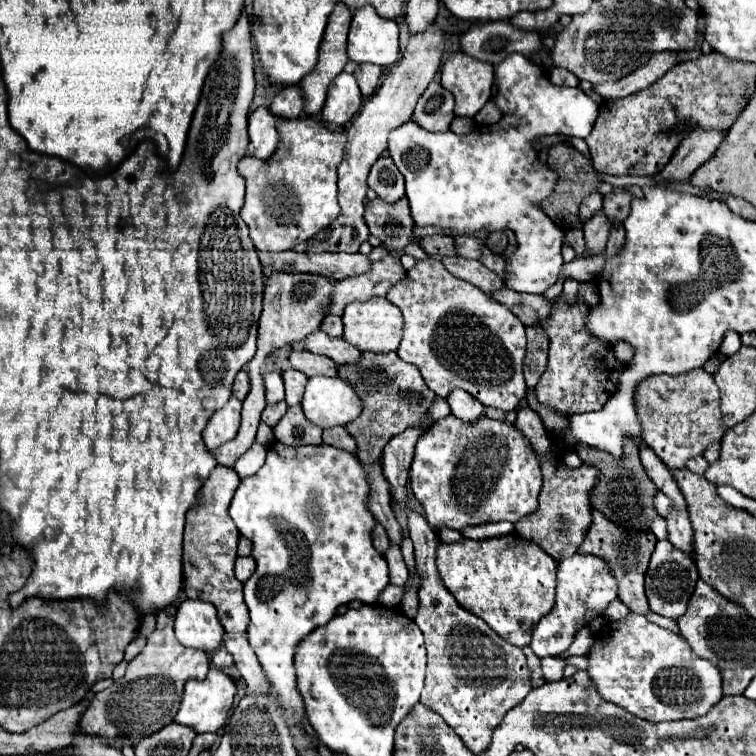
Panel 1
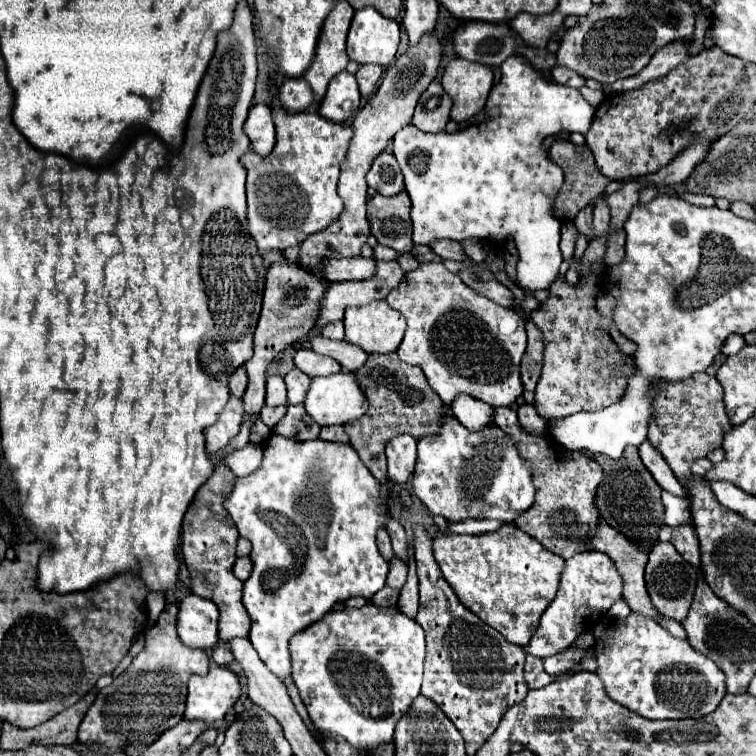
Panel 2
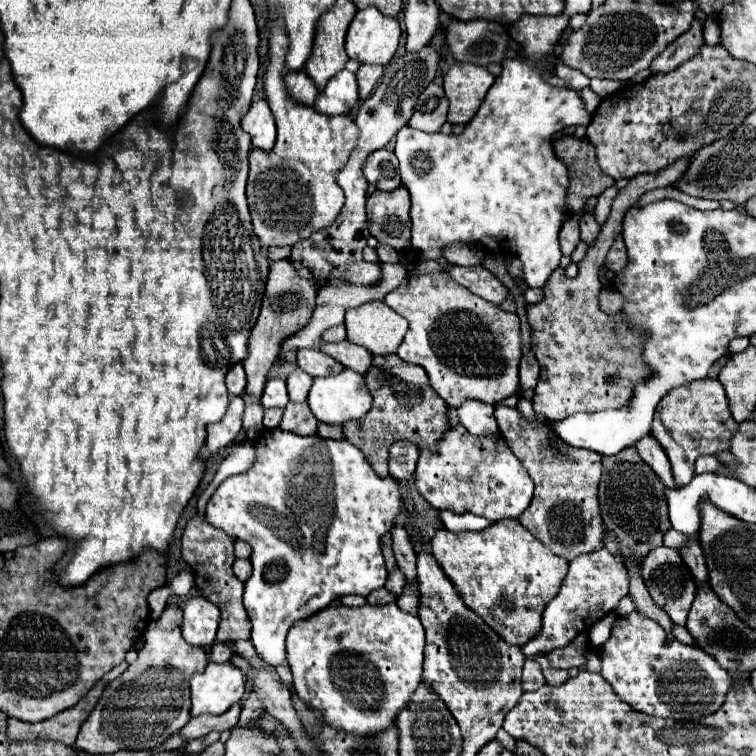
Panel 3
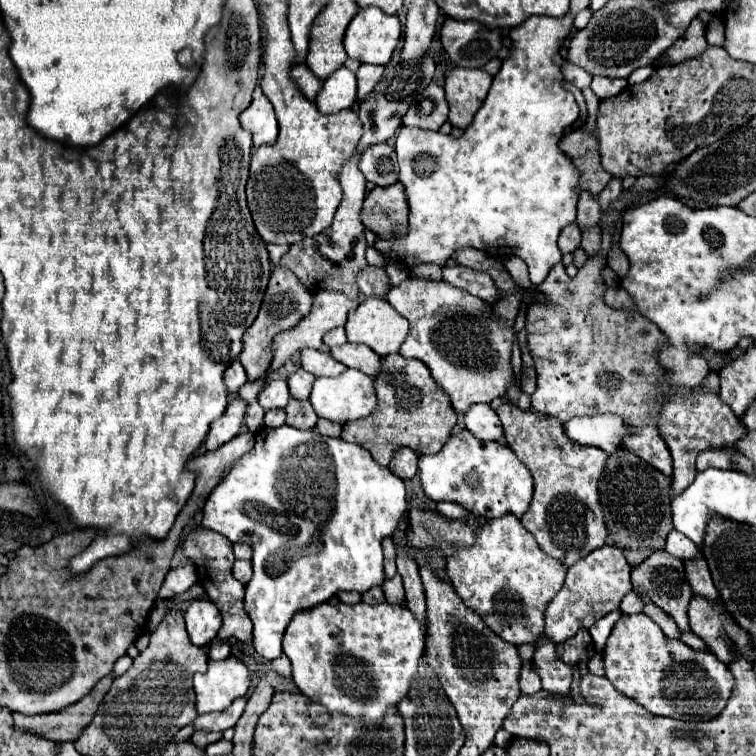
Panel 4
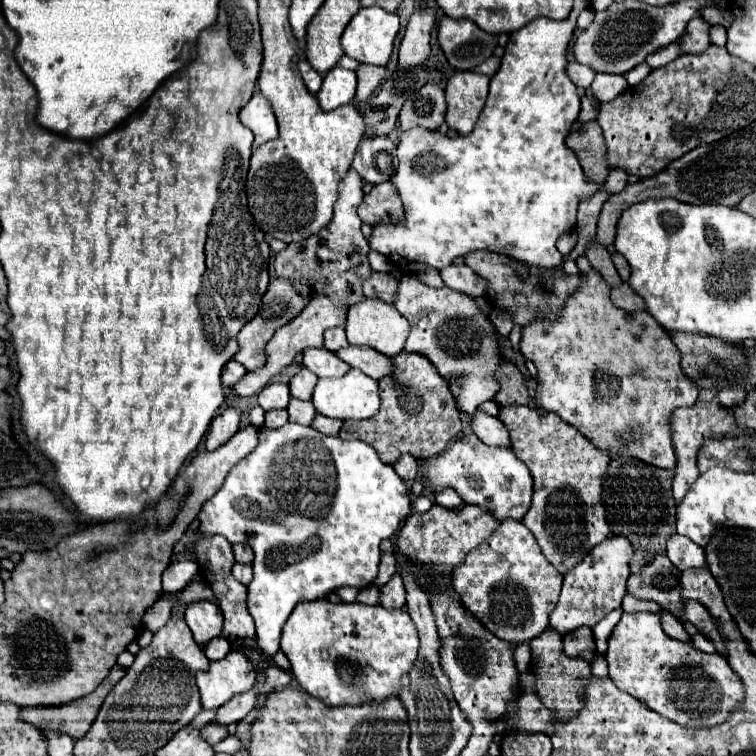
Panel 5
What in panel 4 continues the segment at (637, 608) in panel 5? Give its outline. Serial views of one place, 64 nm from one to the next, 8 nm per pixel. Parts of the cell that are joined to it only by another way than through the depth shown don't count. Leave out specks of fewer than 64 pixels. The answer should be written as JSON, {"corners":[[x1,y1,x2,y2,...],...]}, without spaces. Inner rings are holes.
{"corners":[[628,592,628,594,622,598,620,610,622,610,623,614,636,614,636,612,642,610,642,600,640,600,634,592]]}

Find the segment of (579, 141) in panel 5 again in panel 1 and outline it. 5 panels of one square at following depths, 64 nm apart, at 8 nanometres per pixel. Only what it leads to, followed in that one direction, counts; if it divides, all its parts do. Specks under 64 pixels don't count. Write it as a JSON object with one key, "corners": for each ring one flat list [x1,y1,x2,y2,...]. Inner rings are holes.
{"corners":[[556,144,548,150,548,168,552,168,558,174,558,182,554,186,554,194,550,194,546,200,540,202,540,208,544,210,544,214,560,228,560,230,570,230,570,228,578,228,580,226,580,218,578,218,578,208,582,198,586,198,590,192,596,190,596,184,600,182,600,178,596,176,592,162,588,158,584,158,574,146,570,144]]}

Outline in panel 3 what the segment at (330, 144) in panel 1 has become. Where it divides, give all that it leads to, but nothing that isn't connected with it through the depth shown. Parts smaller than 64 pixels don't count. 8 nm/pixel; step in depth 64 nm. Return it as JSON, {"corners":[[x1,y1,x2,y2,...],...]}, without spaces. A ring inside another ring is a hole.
{"corners":[[280,20,270,22,270,32,270,64,264,76,264,90,276,120,278,136,270,152,250,150,250,176,246,188,254,234,262,248,294,246,336,222,344,204,344,194,336,184,336,176,344,168,344,162,348,162,358,138,358,128,350,116,324,116,312,106,296,106,296,102,288,98,282,80,288,38]]}

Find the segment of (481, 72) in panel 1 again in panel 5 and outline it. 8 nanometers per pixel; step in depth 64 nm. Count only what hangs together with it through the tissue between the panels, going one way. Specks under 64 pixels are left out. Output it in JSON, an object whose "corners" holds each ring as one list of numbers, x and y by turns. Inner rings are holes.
{"corners":[[456,72,446,84,448,114,446,124,460,132,470,134,480,110,488,96,490,78,478,72]]}

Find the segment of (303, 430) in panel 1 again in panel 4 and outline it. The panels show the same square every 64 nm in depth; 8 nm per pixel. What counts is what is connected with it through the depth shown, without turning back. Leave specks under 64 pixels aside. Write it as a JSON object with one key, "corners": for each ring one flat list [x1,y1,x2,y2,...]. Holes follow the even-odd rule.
{"corners":[[290,400,286,406,286,424,296,426,298,430,312,430,316,426,316,412,308,400]]}

